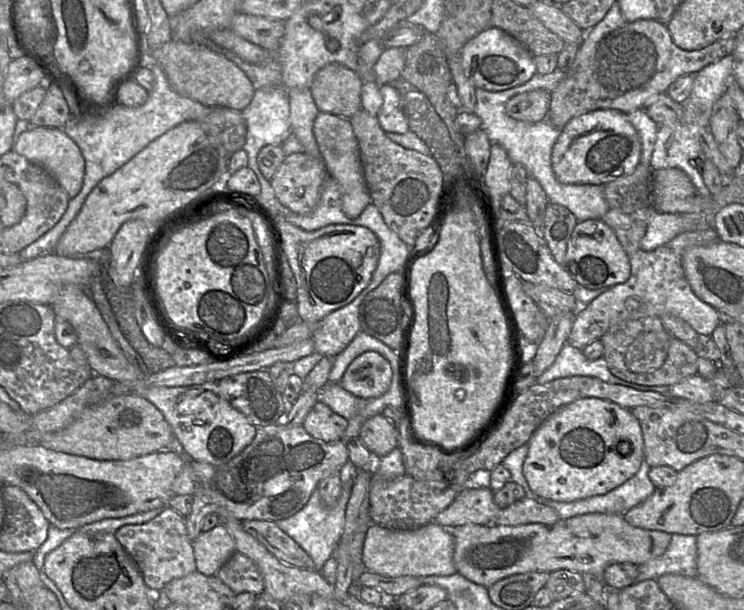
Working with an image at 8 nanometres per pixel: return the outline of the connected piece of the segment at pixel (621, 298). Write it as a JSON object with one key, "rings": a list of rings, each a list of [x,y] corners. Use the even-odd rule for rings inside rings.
{"rings":[[[712,226],[705,230],[682,232],[652,251],[640,249],[630,255],[631,272],[628,280],[608,288],[584,310],[577,311],[567,343],[582,349],[594,340],[600,340],[610,327],[618,323],[645,317],[661,317],[664,314],[681,318],[699,335],[710,336],[721,324],[718,310],[693,292],[684,273],[682,256],[693,246],[705,246],[717,240],[718,234]]]}

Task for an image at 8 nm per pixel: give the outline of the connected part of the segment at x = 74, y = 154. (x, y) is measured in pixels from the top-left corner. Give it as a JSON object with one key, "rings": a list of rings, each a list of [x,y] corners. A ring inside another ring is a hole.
{"rings":[[[30,126],[19,136],[11,150],[46,169],[70,199],[80,192],[85,175],[85,161],[79,147],[61,129]]]}

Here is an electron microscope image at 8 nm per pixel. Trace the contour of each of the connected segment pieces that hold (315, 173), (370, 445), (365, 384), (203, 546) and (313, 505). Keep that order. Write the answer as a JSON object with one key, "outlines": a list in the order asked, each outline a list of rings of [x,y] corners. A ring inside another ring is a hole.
{"outlines":[[[[292,153],[285,157],[270,183],[275,196],[283,206],[296,214],[305,215],[310,213],[318,203],[325,175],[326,170],[321,158],[306,153]]],[[[382,414],[372,416],[363,423],[359,438],[375,459],[398,447],[398,431]]],[[[366,351],[345,370],[340,385],[357,398],[375,398],[385,394],[392,381],[392,369],[382,355]]],[[[222,523],[209,531],[202,531],[192,544],[196,570],[207,577],[216,575],[236,552],[234,539]]],[[[348,460],[347,464],[340,471],[341,495],[333,507],[325,507],[321,502],[318,490],[315,489],[301,510],[288,518],[275,522],[282,531],[307,552],[314,562],[316,571],[321,571],[322,576],[333,586],[336,583],[337,573],[337,562],[333,556],[343,533],[346,506],[351,496],[352,485],[357,470]]]]}

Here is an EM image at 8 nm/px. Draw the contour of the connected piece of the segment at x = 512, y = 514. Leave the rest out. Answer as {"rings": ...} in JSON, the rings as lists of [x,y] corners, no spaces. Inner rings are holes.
{"rings":[[[525,497],[501,509],[493,524],[515,526],[540,523],[553,525],[559,520],[560,517],[553,508]]]}

